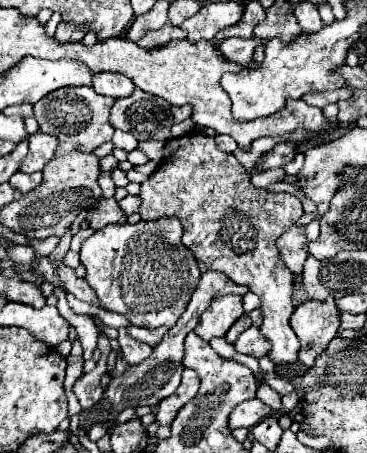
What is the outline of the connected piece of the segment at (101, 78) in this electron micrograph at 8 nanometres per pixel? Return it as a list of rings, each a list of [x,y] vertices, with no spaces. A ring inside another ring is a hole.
[[[95,73],[93,75],[93,89],[99,95],[119,99],[119,97],[131,95],[135,85],[131,83],[131,79],[127,79],[125,75],[119,75],[119,73]]]

